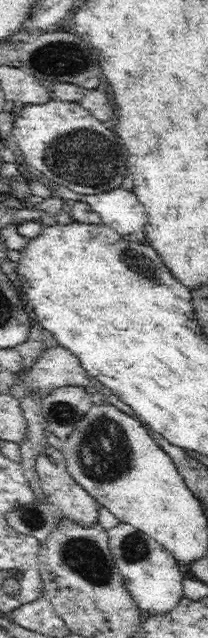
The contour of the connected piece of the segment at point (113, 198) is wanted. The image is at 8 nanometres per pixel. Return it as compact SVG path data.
M122 188L85 197L72 192L64 195L72 203L85 200L102 217L103 224L119 235L144 236L148 215L132 191Z

